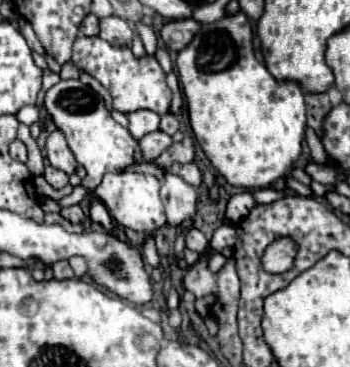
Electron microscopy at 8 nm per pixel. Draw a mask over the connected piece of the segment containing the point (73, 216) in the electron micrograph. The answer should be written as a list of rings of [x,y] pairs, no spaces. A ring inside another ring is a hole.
[[[68,206],[68,208],[62,208],[62,210],[60,210],[60,216],[62,216],[64,220],[72,222],[72,224],[78,224],[78,222],[82,222],[82,220],[86,218],[86,214],[82,212],[80,206]]]

